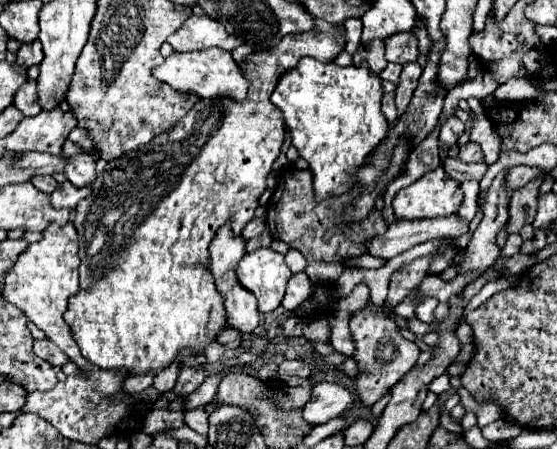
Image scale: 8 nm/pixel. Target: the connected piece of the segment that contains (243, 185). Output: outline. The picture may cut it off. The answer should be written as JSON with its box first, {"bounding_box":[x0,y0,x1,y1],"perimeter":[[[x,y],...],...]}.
{"bounding_box":[64,31,346,373],"perimeter":[[[304,31],[304,33],[294,33],[294,35],[286,35],[278,45],[274,45],[268,51],[258,51],[258,53],[250,53],[242,59],[242,70],[245,76],[250,76],[250,89],[246,99],[242,101],[234,101],[232,97],[216,97],[216,99],[200,99],[190,113],[186,113],[186,117],[182,121],[178,121],[178,125],[172,125],[166,133],[154,137],[154,141],[132,149],[130,153],[124,153],[118,159],[112,159],[104,171],[100,171],[94,179],[94,183],[90,185],[90,197],[82,199],[76,205],[76,215],[74,215],[74,227],[78,231],[78,239],[80,239],[80,291],[76,295],[70,297],[68,309],[64,313],[64,321],[70,325],[72,335],[82,351],[82,355],[92,361],[94,365],[102,367],[102,369],[118,369],[118,367],[126,367],[132,373],[158,373],[164,367],[168,367],[176,357],[178,351],[182,347],[194,347],[198,351],[204,351],[204,347],[208,343],[212,343],[216,339],[216,335],[224,329],[226,325],[226,311],[222,305],[222,297],[216,291],[214,279],[212,275],[206,271],[204,263],[208,261],[208,247],[210,241],[216,237],[216,231],[226,225],[230,221],[232,232],[238,236],[243,231],[246,224],[254,217],[256,207],[258,207],[258,199],[260,195],[266,191],[266,177],[272,171],[272,163],[278,159],[280,155],[280,147],[284,143],[284,125],[282,125],[282,115],[280,111],[270,103],[270,93],[274,91],[274,85],[278,83],[278,77],[282,77],[282,73],[290,71],[296,67],[300,57],[318,57],[318,61],[322,63],[330,63],[334,61],[340,51],[346,45],[346,37],[338,35],[336,31]]]}

